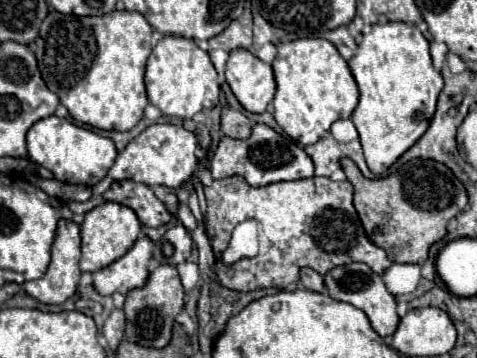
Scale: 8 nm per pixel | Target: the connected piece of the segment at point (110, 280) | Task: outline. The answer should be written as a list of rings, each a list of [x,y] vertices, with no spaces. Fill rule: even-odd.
[[[149,236],[139,238],[125,256],[93,274],[93,286],[97,288],[99,294],[105,296],[113,292],[127,294],[133,288],[145,286],[149,278],[151,252],[153,252],[151,238]]]

